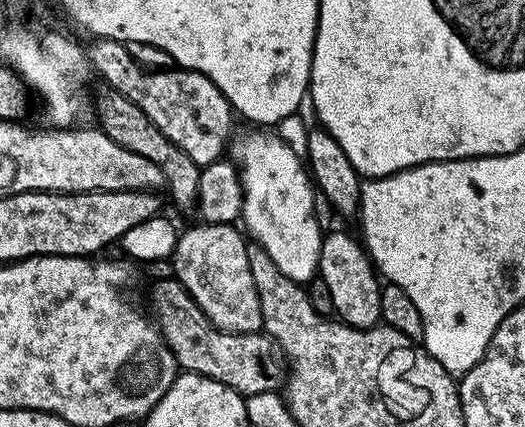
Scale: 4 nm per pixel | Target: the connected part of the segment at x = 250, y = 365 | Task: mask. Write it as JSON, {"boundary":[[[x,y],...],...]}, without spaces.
{"boundary":[[[175,279],[156,281],[148,293],[148,305],[152,308],[151,320],[160,331],[161,337],[174,355],[177,366],[185,373],[197,373],[203,377],[214,379],[226,387],[230,387],[241,397],[247,399],[259,393],[277,392],[285,384],[290,368],[278,342],[269,333],[257,331],[255,333],[228,333],[219,329],[209,317],[204,314],[202,307],[194,303],[190,291],[182,287],[182,283]]]}

